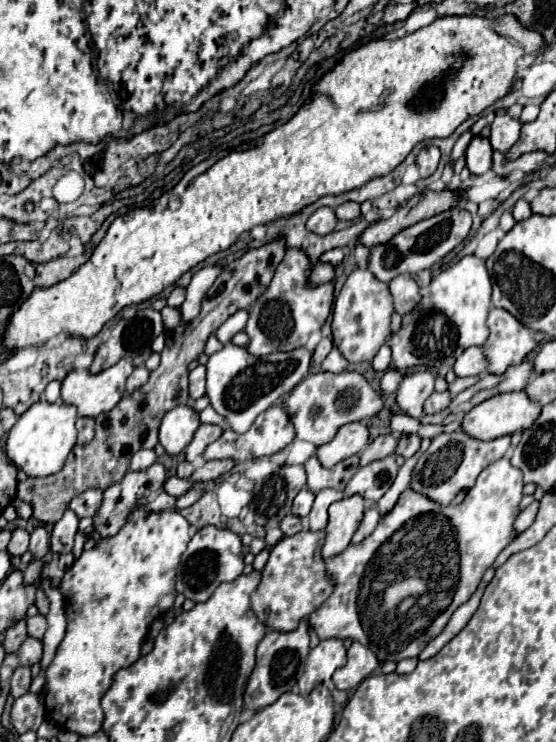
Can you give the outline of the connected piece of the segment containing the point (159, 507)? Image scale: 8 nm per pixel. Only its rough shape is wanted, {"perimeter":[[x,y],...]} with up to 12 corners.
{"perimeter":[[163,491],[148,501],[146,513],[174,509],[176,499]]}

